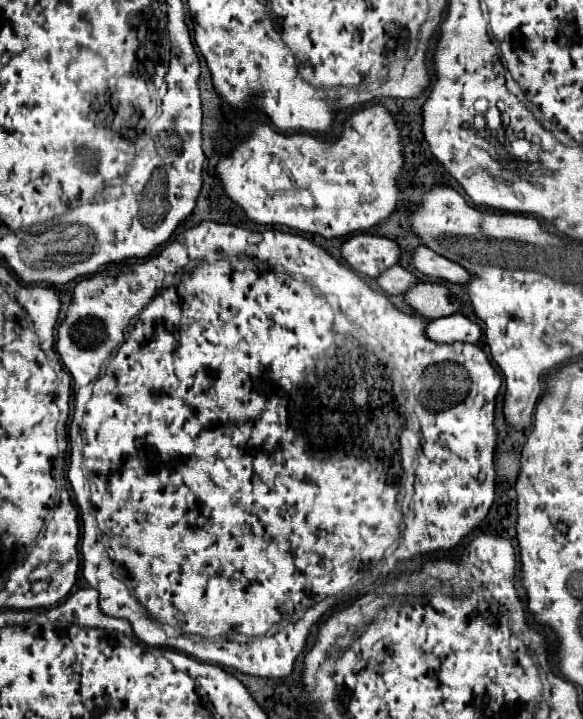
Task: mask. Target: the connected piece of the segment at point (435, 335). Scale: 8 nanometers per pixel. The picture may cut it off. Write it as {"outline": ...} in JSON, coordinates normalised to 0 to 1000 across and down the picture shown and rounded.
{"outline":[[[791,435],[746,444],[732,452],[732,469],[750,477],[777,477],[777,474],[818,477],[825,471],[825,466],[828,466],[825,452],[801,444]]]}

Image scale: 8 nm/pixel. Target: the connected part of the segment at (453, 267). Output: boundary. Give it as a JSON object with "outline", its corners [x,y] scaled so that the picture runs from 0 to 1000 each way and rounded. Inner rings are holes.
{"outline":[[[719,344],[705,357],[708,374],[719,377],[729,385],[777,391],[777,394],[804,394],[811,388],[811,380],[801,374],[791,374],[780,363],[770,363],[767,357],[756,357],[753,352],[743,352],[736,344]]]}

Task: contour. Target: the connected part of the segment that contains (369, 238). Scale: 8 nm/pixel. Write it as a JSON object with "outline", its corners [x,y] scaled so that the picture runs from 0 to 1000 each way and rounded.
{"outline":[[[616,324],[588,338],[585,355],[609,377],[630,385],[650,385],[654,377],[684,366],[688,346],[674,332]]]}

